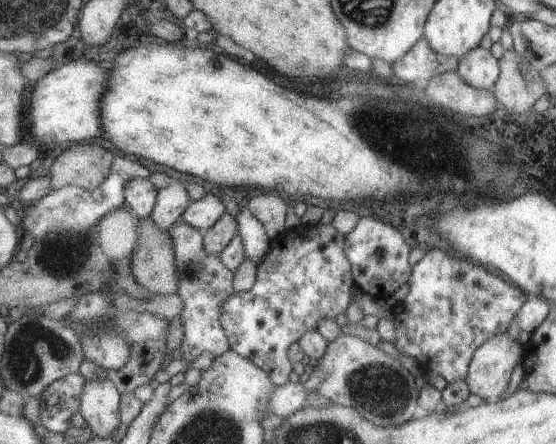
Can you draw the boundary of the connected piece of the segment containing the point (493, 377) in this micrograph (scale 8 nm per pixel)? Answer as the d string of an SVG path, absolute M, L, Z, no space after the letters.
M508 332L490 337L486 343L482 343L482 346L474 351L474 357L470 361L467 379L465 380L470 392L486 400L486 402L500 399L509 387L514 367L521 364L523 360L523 347L524 345L515 341Z

